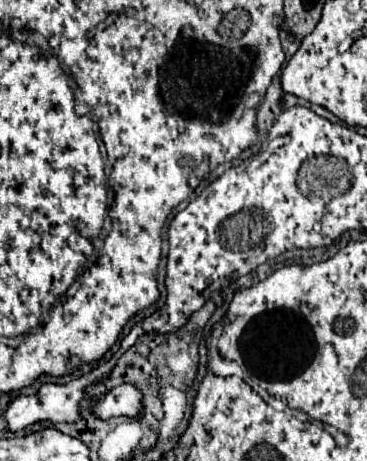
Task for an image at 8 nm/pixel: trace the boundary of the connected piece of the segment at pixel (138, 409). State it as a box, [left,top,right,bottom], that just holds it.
[97,384,145,418]

